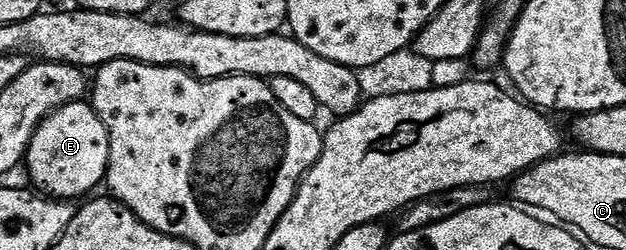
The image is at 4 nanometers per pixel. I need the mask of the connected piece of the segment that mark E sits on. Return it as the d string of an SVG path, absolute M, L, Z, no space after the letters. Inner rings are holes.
M81 100L58 108L45 118L32 137L26 167L37 191L57 200L77 200L91 195L91 190L107 179L109 156L106 128L91 105Z

